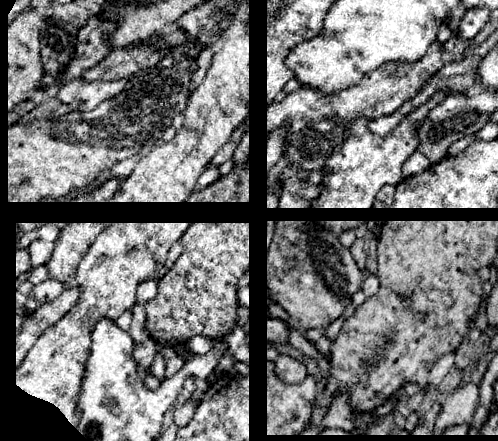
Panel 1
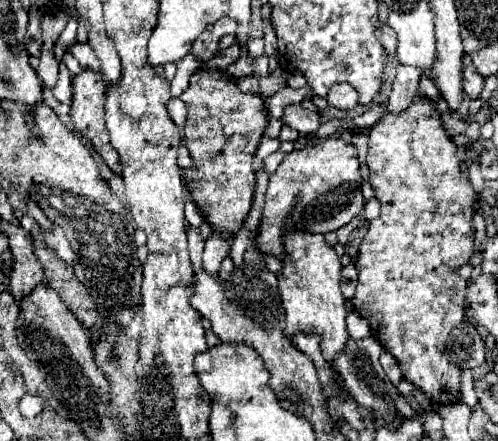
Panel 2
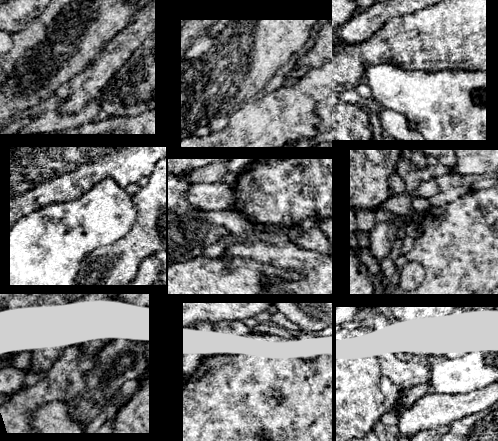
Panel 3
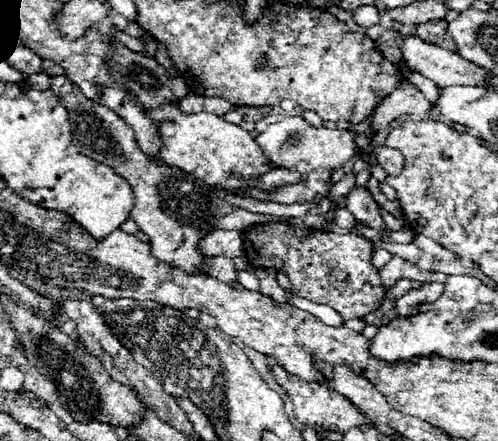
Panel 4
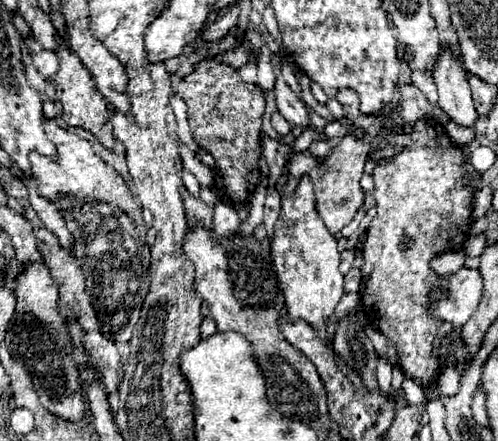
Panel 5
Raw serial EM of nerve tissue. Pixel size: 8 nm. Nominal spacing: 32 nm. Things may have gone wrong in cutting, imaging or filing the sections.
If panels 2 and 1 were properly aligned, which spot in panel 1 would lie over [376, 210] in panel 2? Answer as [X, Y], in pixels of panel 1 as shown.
[375, 284]

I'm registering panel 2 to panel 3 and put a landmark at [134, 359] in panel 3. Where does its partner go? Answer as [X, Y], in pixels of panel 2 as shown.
[361, 348]

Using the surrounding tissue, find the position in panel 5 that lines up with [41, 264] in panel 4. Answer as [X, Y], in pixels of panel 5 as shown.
[136, 414]

